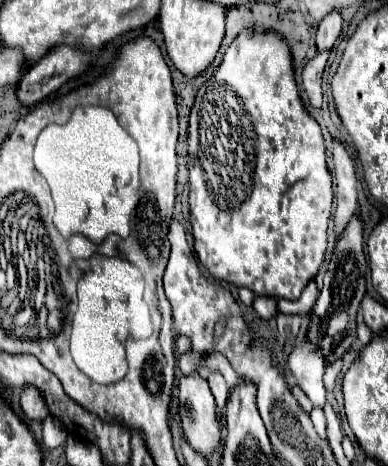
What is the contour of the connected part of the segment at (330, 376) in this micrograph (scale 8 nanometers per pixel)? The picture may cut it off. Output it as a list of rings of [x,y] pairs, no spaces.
[[[338,358],[338,360],[332,362],[332,364],[328,364],[328,368],[326,368],[326,372],[324,372],[324,384],[326,384],[326,390],[328,390],[328,392],[334,390],[336,378],[338,378],[340,370],[342,370],[342,358]]]

